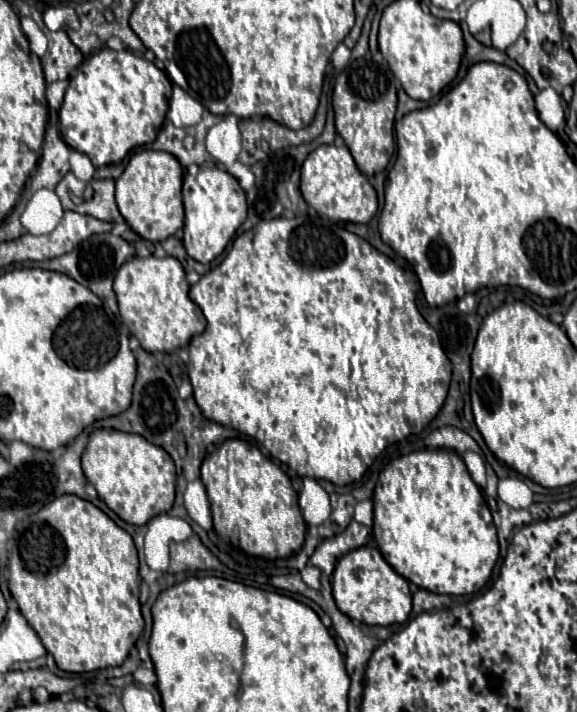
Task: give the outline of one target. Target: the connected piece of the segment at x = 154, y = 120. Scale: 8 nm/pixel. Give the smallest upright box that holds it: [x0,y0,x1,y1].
[60,49,172,167]

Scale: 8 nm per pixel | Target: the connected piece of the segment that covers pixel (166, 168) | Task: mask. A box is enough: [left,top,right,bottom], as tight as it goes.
[116,149,184,243]

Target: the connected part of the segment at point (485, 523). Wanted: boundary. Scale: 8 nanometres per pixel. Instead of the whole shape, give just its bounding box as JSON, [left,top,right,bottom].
[374,449,498,595]

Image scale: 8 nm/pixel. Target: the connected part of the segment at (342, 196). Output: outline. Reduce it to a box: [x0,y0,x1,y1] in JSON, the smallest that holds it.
[300,145,376,223]

